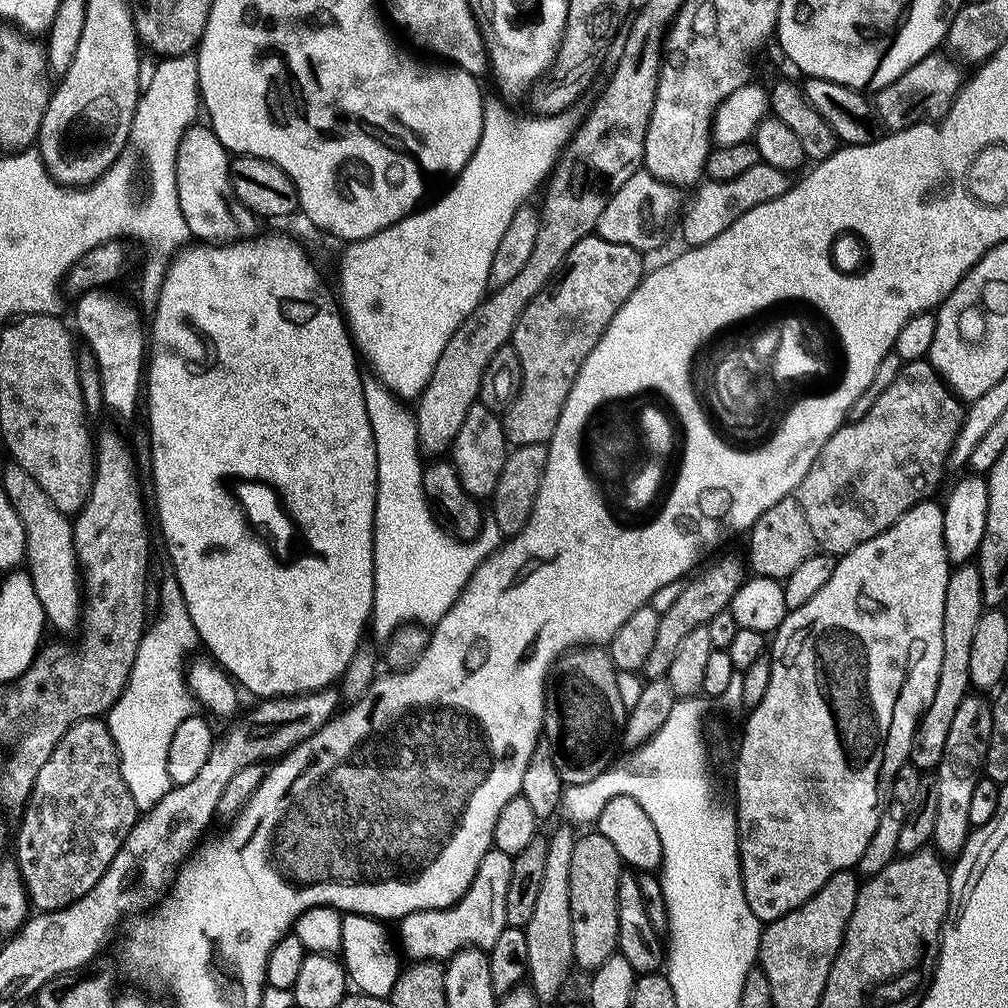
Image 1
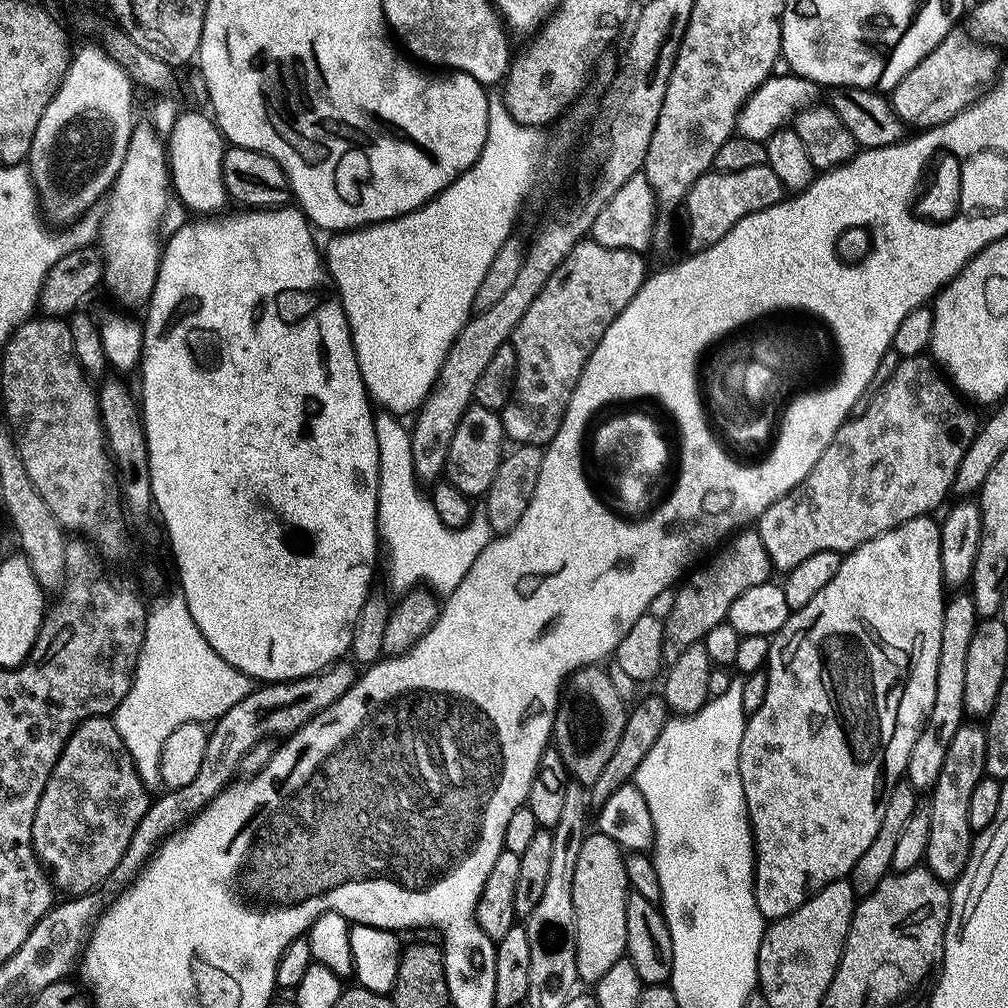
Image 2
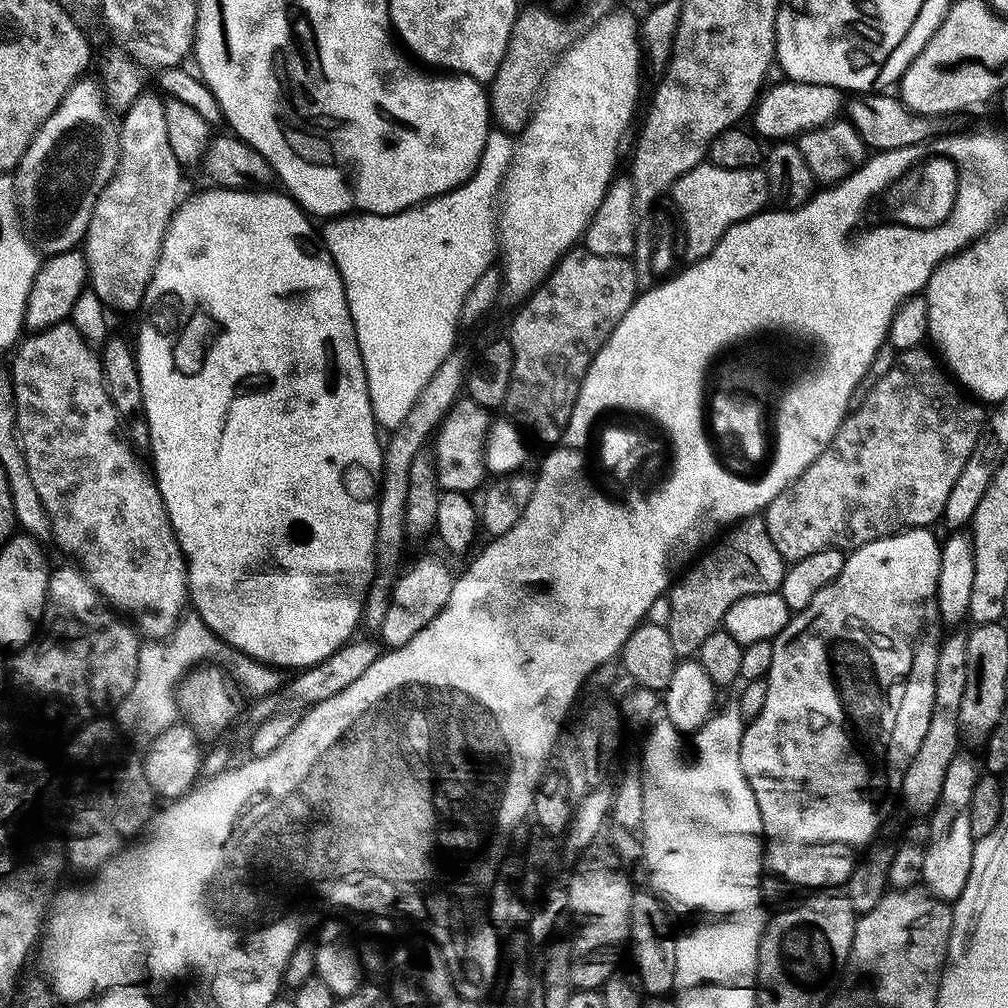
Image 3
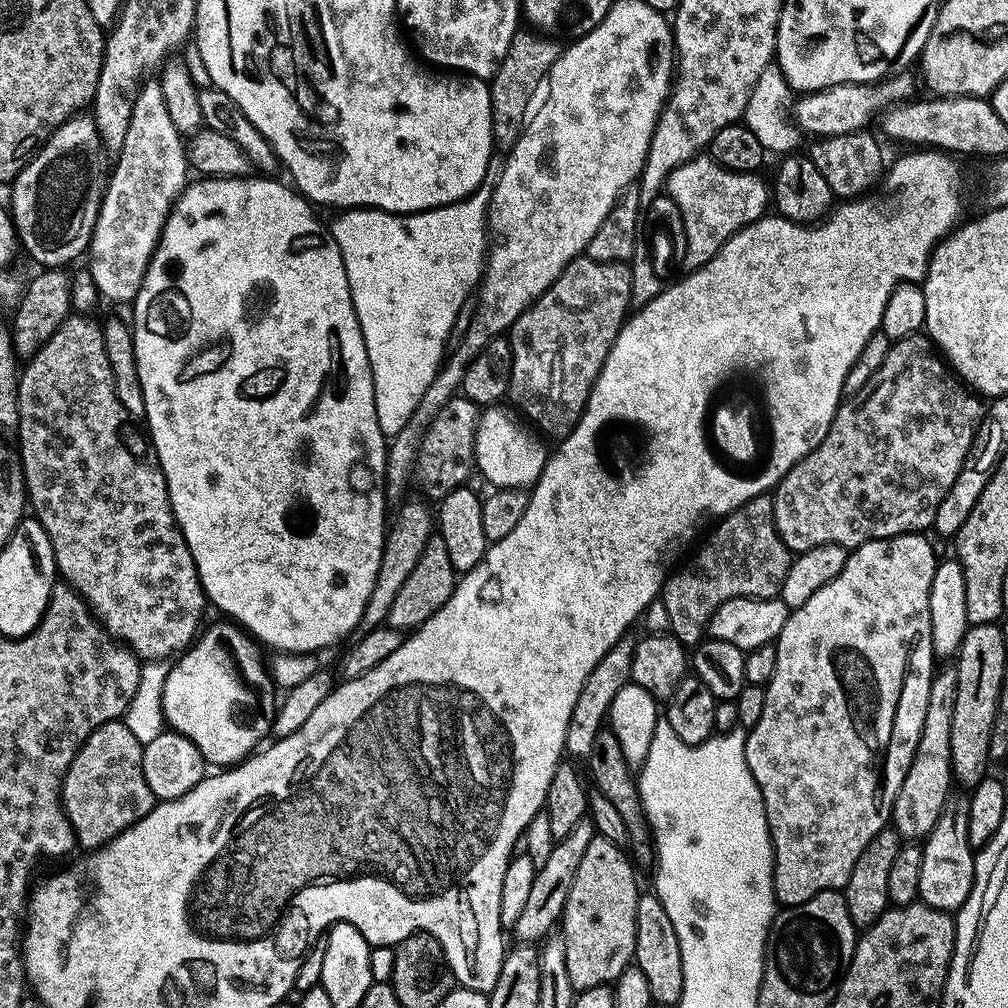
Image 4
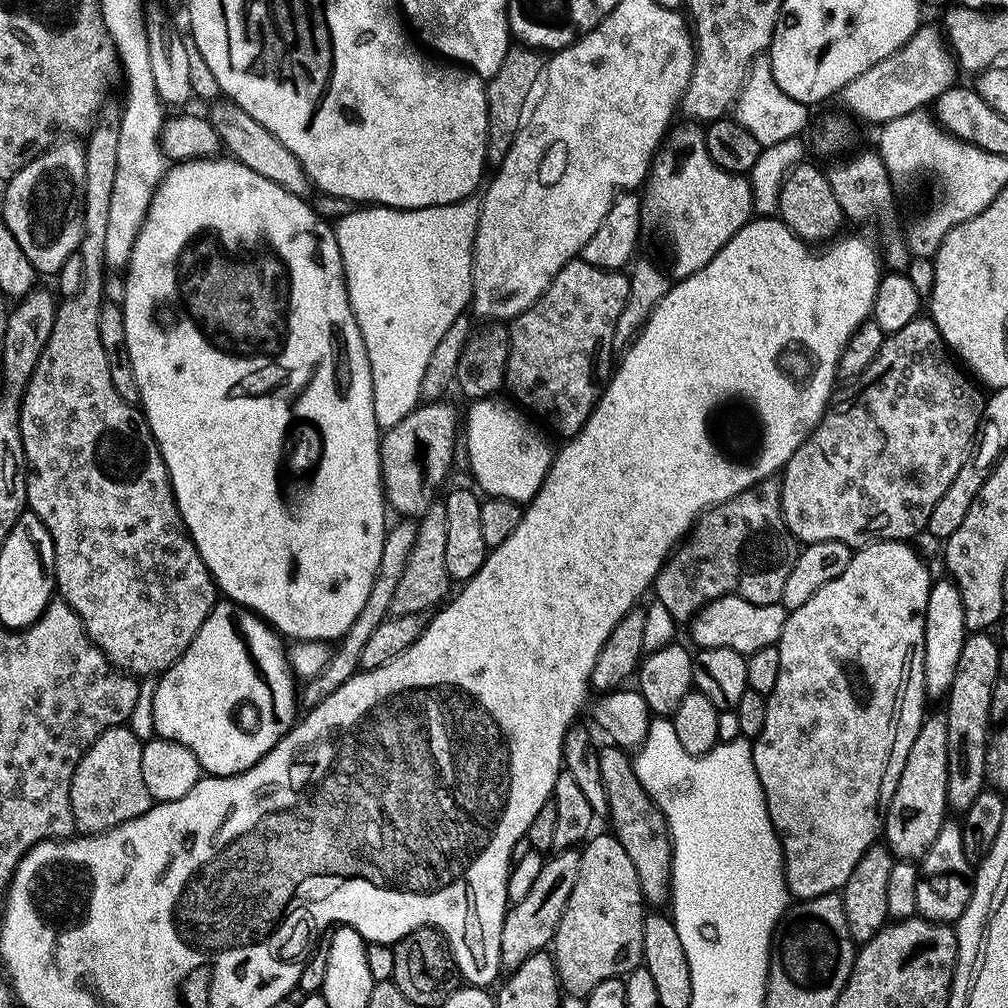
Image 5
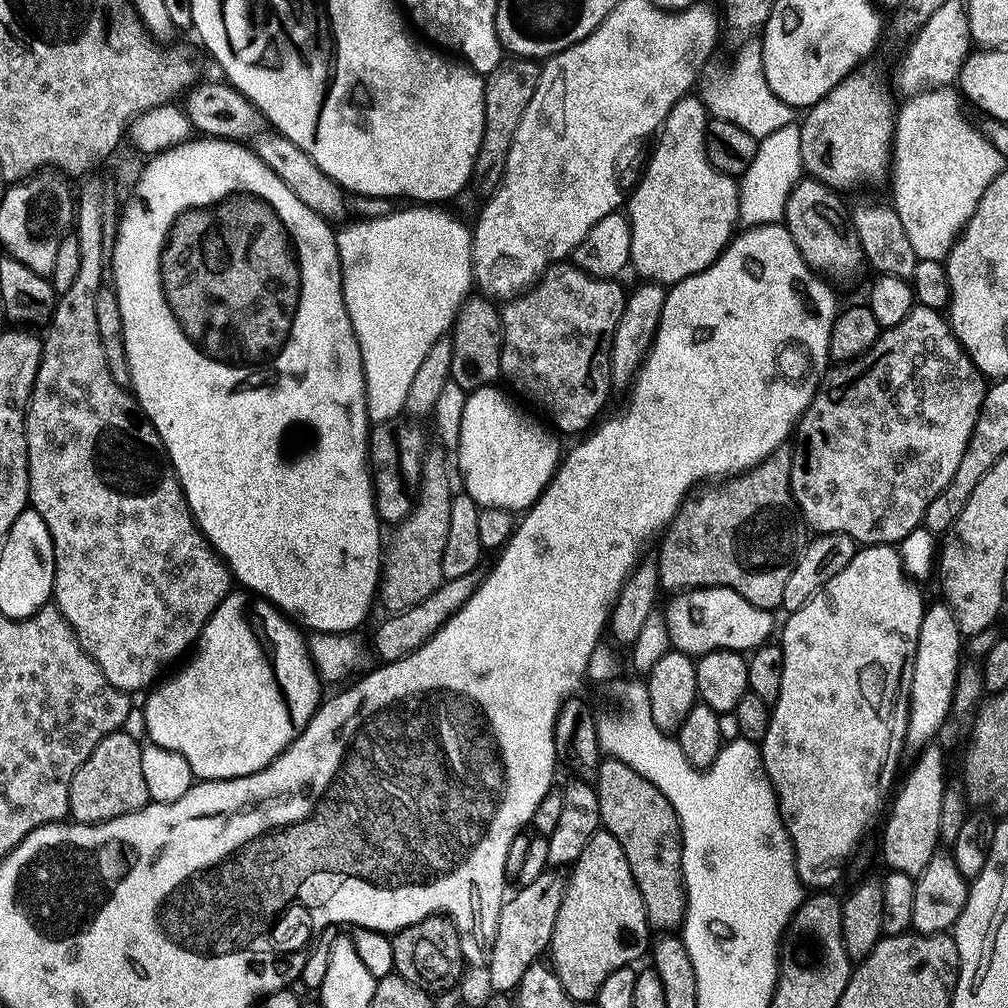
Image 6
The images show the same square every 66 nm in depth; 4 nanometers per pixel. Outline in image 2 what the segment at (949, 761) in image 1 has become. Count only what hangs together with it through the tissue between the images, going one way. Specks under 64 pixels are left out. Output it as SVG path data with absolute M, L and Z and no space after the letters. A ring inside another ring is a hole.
M961 722L954 738L950 738L950 746L946 746L942 774L938 774L938 782L930 790L932 800L927 801L930 810L930 842L926 846L924 864L941 882L955 882L964 873L964 867L972 857L974 833L970 826L970 797L974 786L978 786L986 774L987 737L983 723Z

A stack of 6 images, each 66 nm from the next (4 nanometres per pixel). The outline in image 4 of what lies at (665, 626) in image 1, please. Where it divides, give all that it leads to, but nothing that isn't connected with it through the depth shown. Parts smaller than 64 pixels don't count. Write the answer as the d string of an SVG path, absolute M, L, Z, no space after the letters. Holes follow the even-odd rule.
M771 495L756 496L749 504L723 517L713 528L716 529L712 537L697 550L696 557L673 576L671 573L662 589L667 631L685 646L696 646L705 639L708 619L727 600L739 596L751 600L779 597L794 559L776 529Z

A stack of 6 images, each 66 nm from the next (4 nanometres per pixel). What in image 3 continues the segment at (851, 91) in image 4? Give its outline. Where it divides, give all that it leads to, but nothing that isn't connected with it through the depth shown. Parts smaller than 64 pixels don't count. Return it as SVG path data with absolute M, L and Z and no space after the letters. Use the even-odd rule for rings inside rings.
M785 79L783 83L774 85L768 93L765 91L759 97L754 108L754 116L756 114L755 131L761 137L767 138L769 136L769 141L784 142L789 138L800 136L801 133L824 127L836 120L845 107L845 93L834 86L789 79Z

